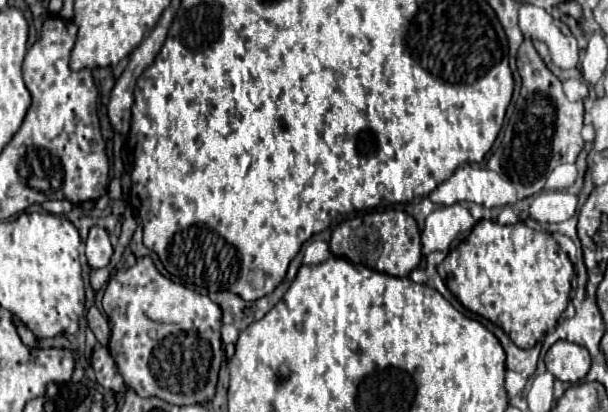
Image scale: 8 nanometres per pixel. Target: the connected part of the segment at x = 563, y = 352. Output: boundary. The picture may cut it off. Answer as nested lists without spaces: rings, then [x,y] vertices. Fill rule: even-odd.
[[[555,342],[545,354],[545,366],[557,380],[575,384],[591,368],[591,356],[583,346],[575,346],[573,342]]]

